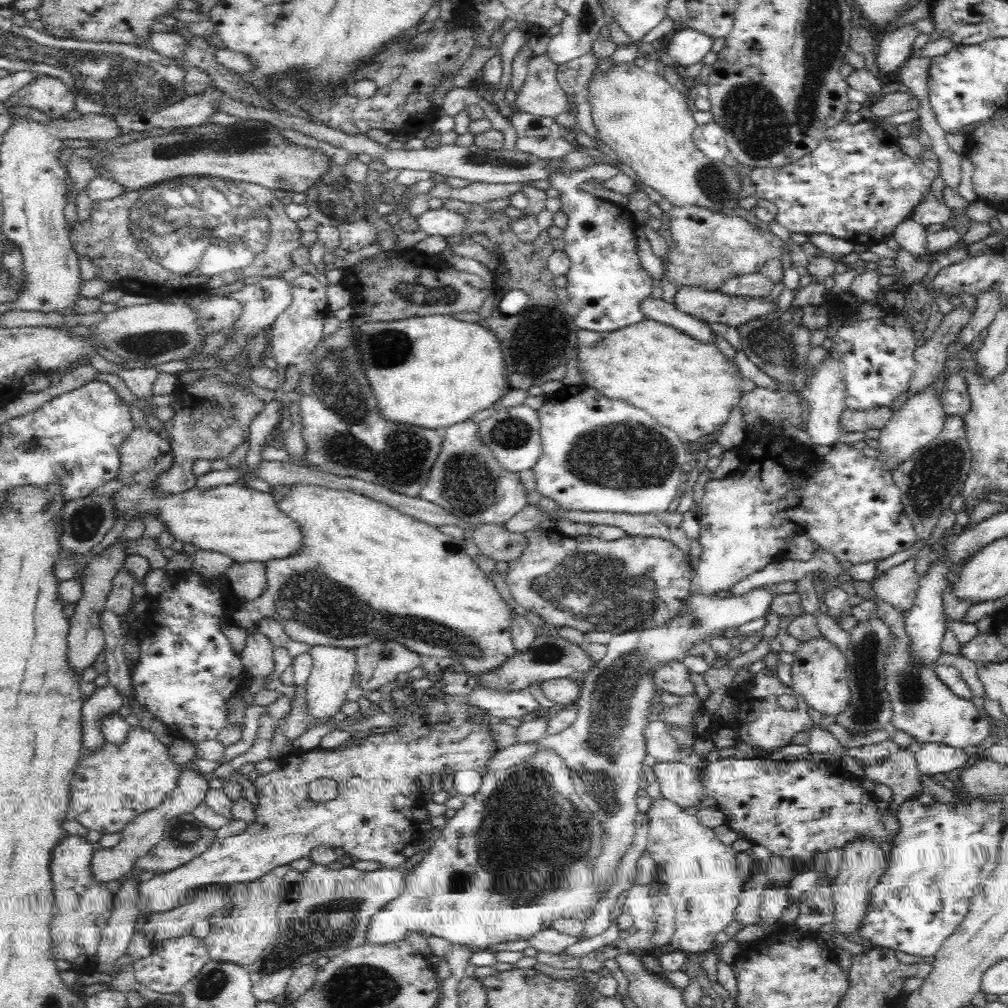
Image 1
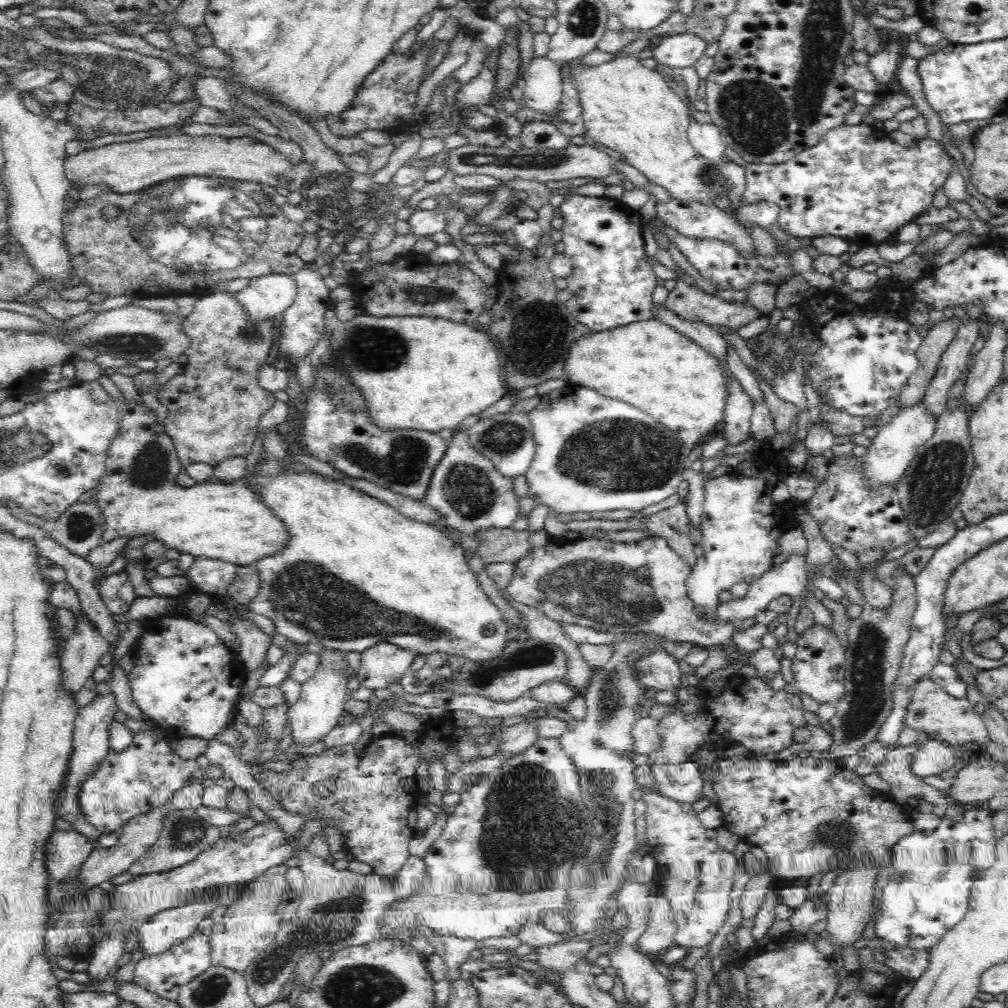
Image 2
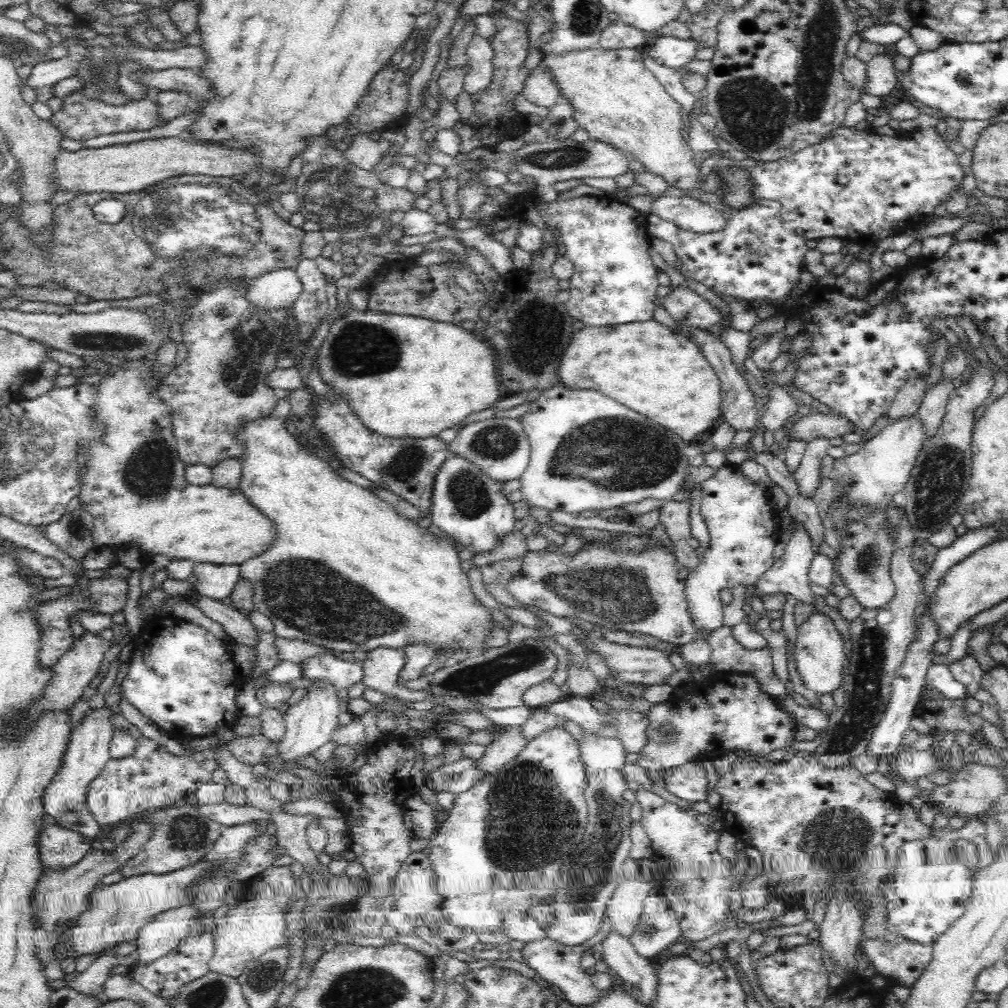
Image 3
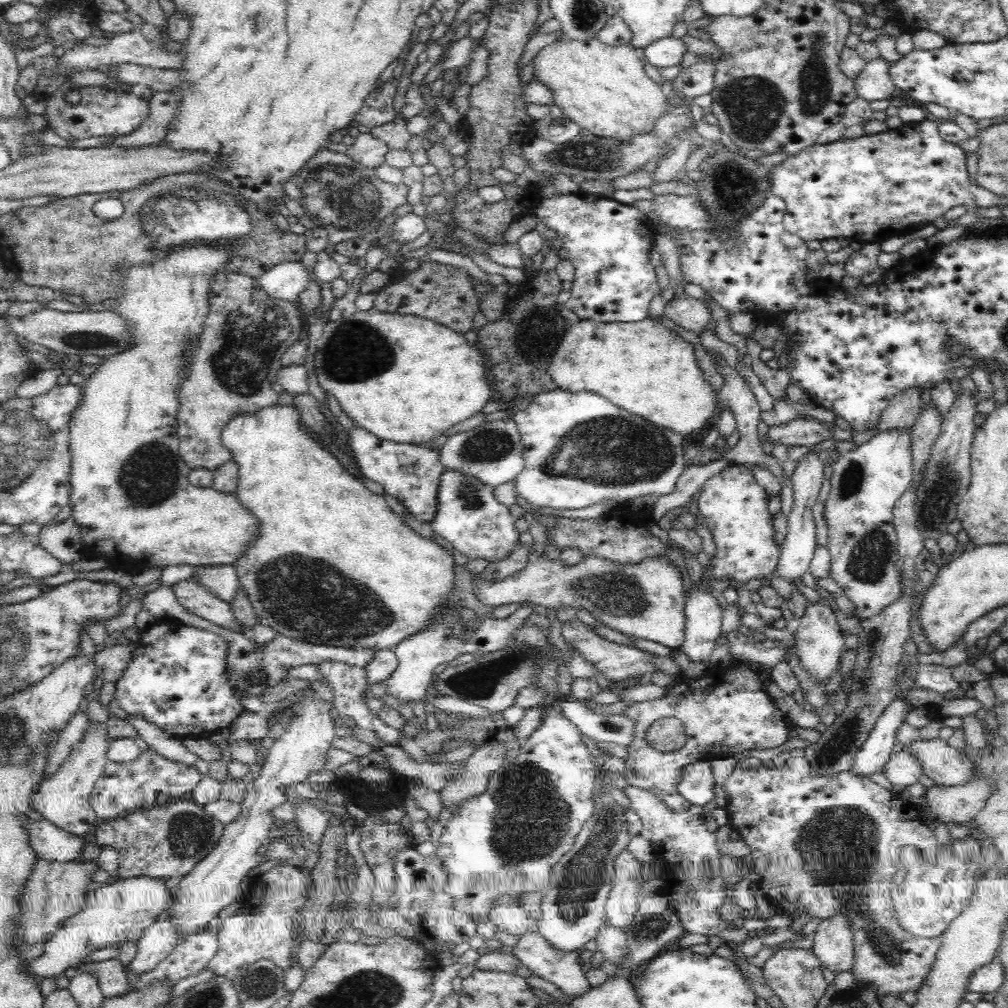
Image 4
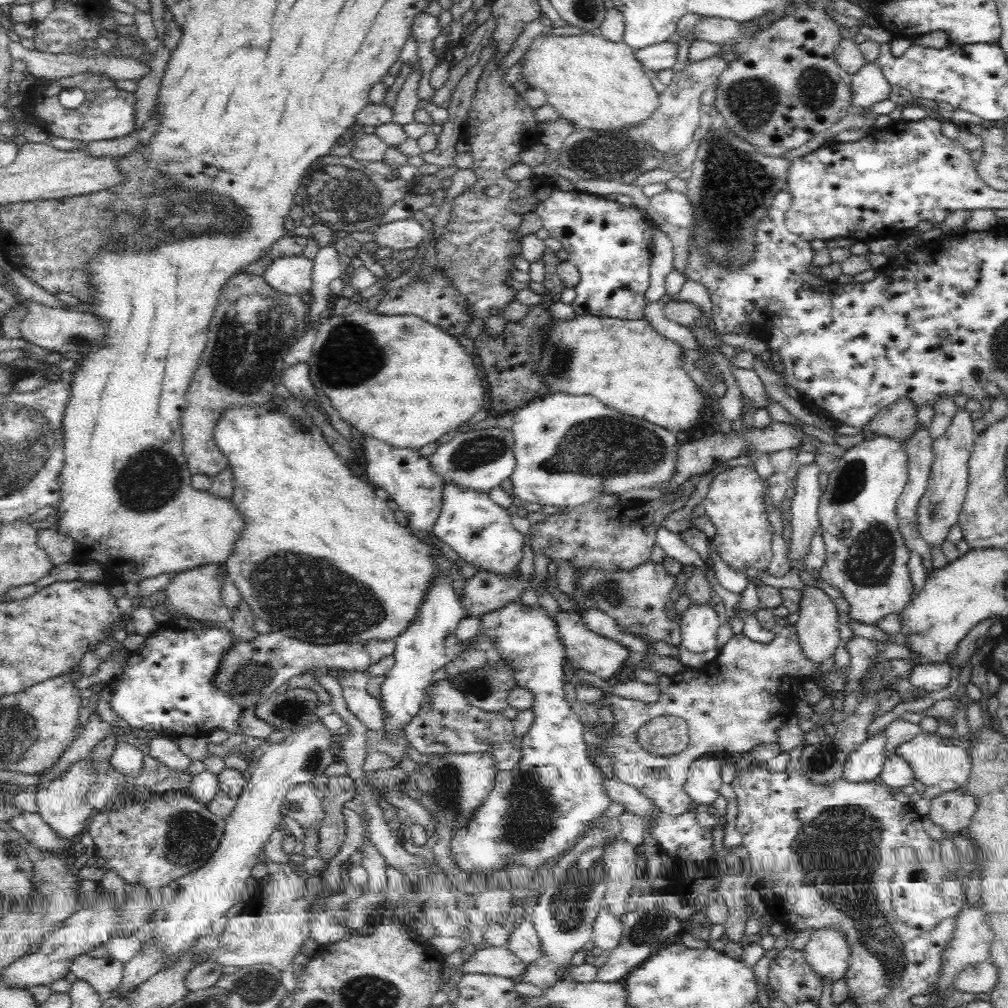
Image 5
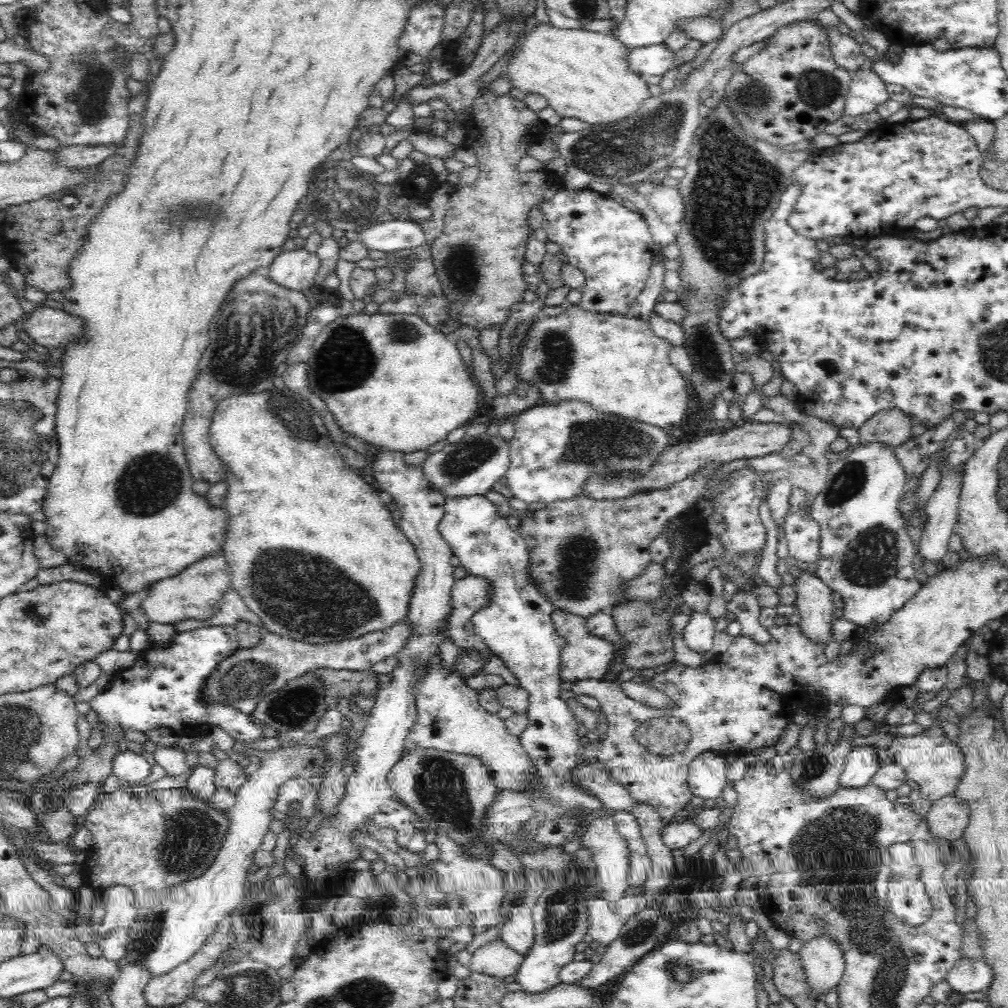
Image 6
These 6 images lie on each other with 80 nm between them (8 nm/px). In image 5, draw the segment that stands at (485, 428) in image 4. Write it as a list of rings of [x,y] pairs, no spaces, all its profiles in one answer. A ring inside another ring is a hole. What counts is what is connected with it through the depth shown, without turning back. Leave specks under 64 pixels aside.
[[[484,428],[484,430],[469,430],[458,434],[446,444],[441,444],[430,456],[430,465],[445,484],[454,484],[473,488],[478,492],[488,493],[490,489],[511,478],[518,463],[514,457],[515,437],[510,429]]]

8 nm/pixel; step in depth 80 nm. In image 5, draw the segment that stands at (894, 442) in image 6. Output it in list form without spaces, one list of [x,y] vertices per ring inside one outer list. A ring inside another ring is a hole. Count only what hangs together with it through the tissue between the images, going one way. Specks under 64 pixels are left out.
[[[909,400],[895,401],[893,405],[886,406],[880,410],[862,431],[865,440],[872,440],[878,436],[895,438],[898,441],[906,442],[907,438],[914,434],[918,428],[918,407]]]

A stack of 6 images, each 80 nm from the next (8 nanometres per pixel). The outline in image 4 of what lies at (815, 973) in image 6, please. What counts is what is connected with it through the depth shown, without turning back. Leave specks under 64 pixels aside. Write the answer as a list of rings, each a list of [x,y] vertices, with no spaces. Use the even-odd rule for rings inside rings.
[[[834,918],[821,922],[808,940],[817,960],[836,974],[848,973],[855,961],[854,933],[846,927],[846,921]]]

